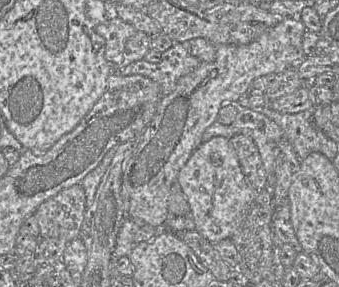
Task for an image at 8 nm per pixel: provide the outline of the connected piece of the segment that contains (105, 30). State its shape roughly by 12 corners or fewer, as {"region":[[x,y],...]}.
{"region":[[116,17],[97,25],[105,59],[117,66],[127,41],[138,30]]}

